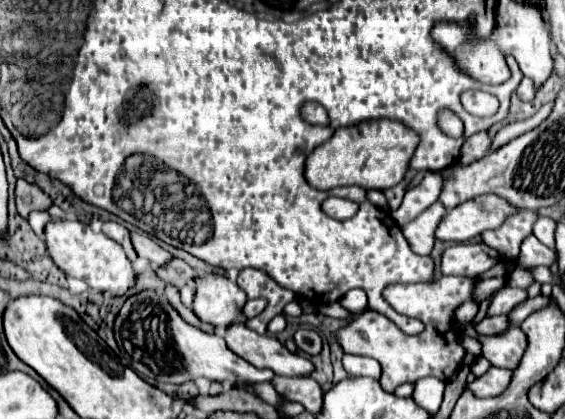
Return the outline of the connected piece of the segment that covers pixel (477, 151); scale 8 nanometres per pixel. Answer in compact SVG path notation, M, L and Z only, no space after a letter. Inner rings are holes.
M487 131L478 132L464 142L461 148L461 155L459 158L463 164L470 164L475 160L475 157L482 157L486 155L490 148L491 139L487 134Z

